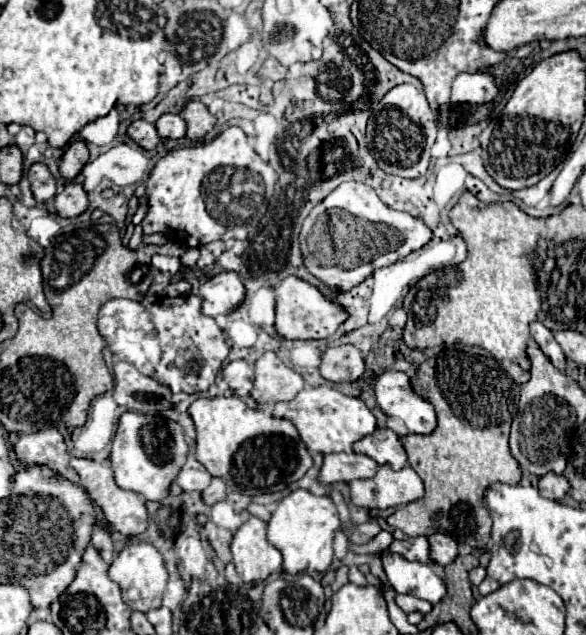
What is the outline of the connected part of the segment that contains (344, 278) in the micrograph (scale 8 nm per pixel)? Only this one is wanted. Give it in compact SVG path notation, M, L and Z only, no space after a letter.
M344 182L344 184L340 184L332 194L328 194L316 206L320 206L320 204L322 204L322 208L326 210L326 216L328 216L328 228L330 228L330 236L332 236L332 242L334 242L334 252L336 252L338 264L316 266L316 278L326 288L330 288L332 292L348 292L350 288L364 282L364 278L370 276L376 268L384 268L384 266L390 266L390 264L402 260L410 252L420 250L432 238L432 230L420 218L414 218L408 212L400 212L400 210L394 210L394 208L386 206L372 192L372 188L362 184L362 182Z

